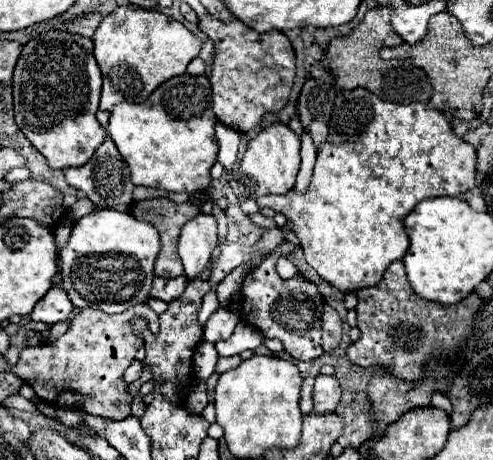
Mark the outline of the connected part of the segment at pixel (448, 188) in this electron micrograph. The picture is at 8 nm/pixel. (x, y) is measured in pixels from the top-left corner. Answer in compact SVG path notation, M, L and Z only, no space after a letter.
M355 89L353 93L347 95L347 101L339 107L335 107L331 121L329 121L329 137L325 141L325 145L317 151L317 161L315 161L315 169L313 169L313 177L311 177L311 185L307 189L307 193L297 193L297 191L289 191L285 195L263 195L257 199L259 207L269 207L277 213L283 213L289 221L293 221L293 233L299 237L301 247L305 251L305 259L307 263L325 279L329 281L333 287L337 287L339 291L347 293L347 291L355 291L361 287L373 287L381 281L383 271L397 259L403 259L409 247L409 237L407 233L403 233L403 217L407 213L413 211L413 207L429 197L457 197L457 195L465 195L469 191L473 191L475 187L475 165L477 165L477 151L473 145L465 143L463 139L459 139L449 121L443 117L441 111L431 109L423 103L409 103L409 105L399 105L399 103L389 103L389 101L381 101L377 95L369 93L367 89Z

